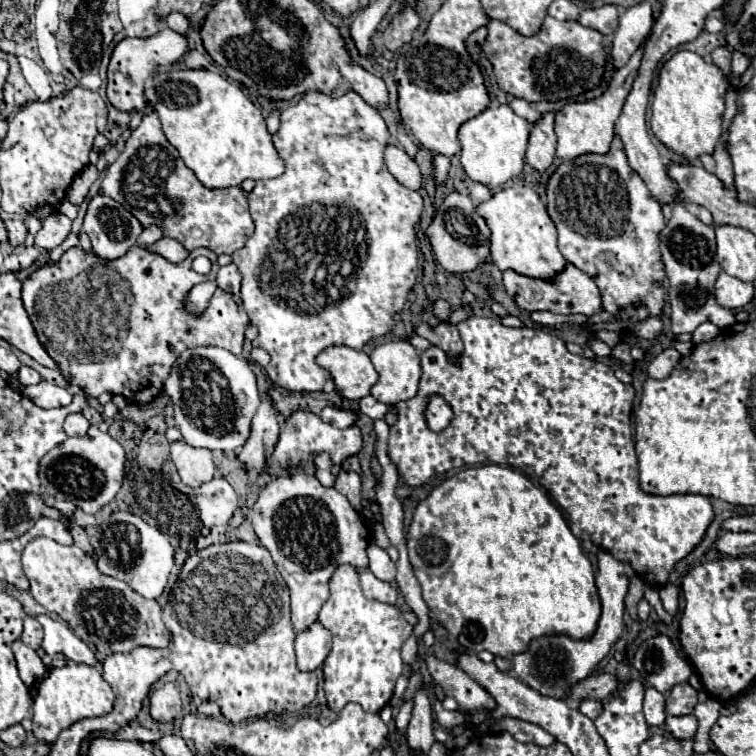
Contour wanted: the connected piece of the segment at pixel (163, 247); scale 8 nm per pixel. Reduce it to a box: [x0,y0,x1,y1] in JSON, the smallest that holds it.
[146,237,188,263]

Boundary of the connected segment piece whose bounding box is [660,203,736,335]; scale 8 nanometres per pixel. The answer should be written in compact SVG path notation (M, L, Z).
M674 203L672 219L660 231L660 251L672 289L668 291L668 299L672 305L674 335L692 333L704 321L710 321L720 329L736 323L734 315L728 309L720 307L714 299L714 283L720 273L720 263L716 257L716 237L712 225L704 225L682 203Z

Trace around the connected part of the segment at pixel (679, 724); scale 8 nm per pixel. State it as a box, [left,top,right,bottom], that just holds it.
[664,715,698,739]

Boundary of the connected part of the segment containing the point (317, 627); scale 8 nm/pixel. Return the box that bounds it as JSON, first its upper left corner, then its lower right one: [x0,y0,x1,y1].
[296,621,332,671]

